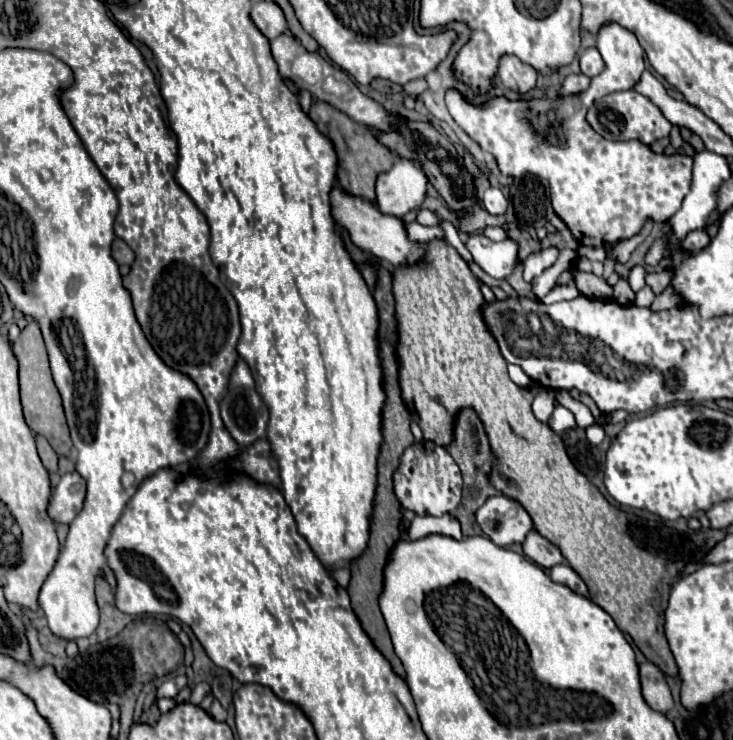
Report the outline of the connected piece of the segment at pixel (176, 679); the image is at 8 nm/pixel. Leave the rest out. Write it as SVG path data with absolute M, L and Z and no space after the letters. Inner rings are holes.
M185 675L169 676L156 690L156 698L176 698L179 691L187 686Z

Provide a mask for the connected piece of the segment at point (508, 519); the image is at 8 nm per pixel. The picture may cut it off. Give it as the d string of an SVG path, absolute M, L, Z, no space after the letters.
M490 496L476 512L476 524L498 546L524 542L534 528L532 518L520 502L508 496Z

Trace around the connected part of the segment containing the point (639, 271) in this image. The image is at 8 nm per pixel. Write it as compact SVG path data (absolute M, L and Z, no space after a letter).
M634 266L634 268L632 268L628 282L630 282L630 286L632 286L634 292L638 292L640 288L644 288L644 276L646 276L644 268L640 268L640 266Z

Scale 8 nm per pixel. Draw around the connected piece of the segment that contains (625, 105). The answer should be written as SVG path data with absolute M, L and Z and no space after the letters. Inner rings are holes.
M622 90L622 92L612 92L598 100L590 110L588 110L588 122L590 126L604 136L606 140L638 140L642 144L652 144L654 140L666 138L672 130L672 124L664 118L664 114L642 94L634 90Z

